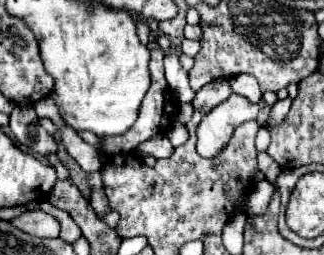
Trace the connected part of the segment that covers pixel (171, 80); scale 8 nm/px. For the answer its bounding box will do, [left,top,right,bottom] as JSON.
[165,54,195,102]

